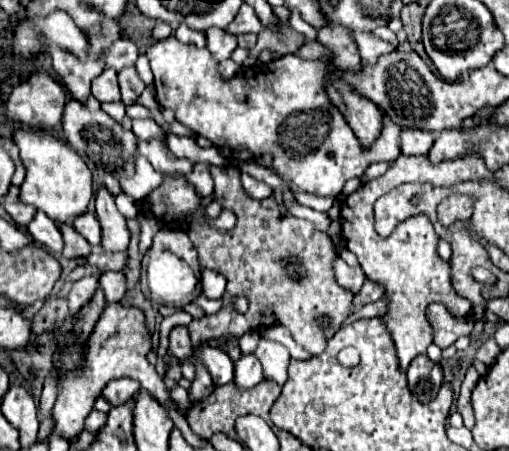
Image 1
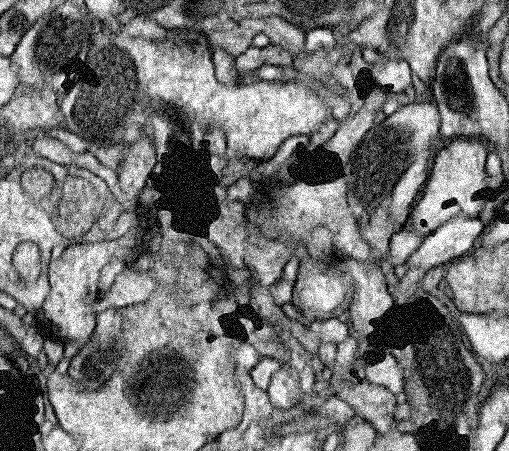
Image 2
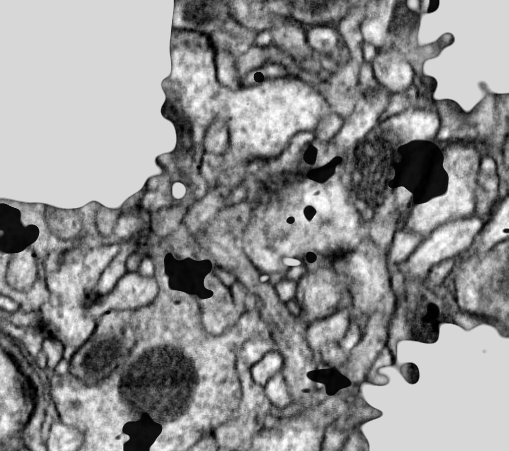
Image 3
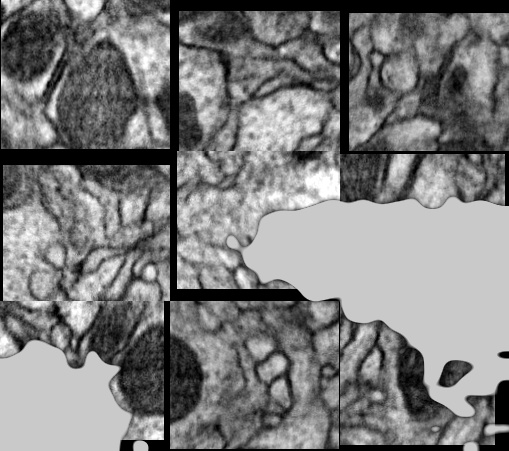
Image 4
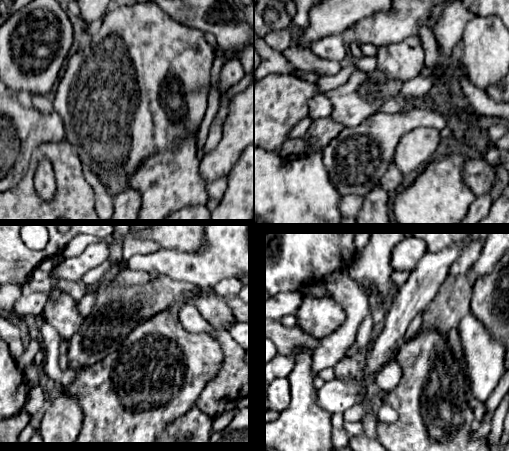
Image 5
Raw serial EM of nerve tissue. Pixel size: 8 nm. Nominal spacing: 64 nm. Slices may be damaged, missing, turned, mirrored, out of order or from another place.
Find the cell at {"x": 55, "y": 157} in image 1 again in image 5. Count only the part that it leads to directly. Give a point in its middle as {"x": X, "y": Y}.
{"x": 439, "y": 203}

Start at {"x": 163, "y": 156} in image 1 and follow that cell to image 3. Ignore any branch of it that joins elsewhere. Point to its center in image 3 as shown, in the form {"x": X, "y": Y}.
{"x": 368, "y": 112}

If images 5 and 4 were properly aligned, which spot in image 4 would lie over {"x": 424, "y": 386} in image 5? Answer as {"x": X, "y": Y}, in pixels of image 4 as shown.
{"x": 404, "y": 363}

